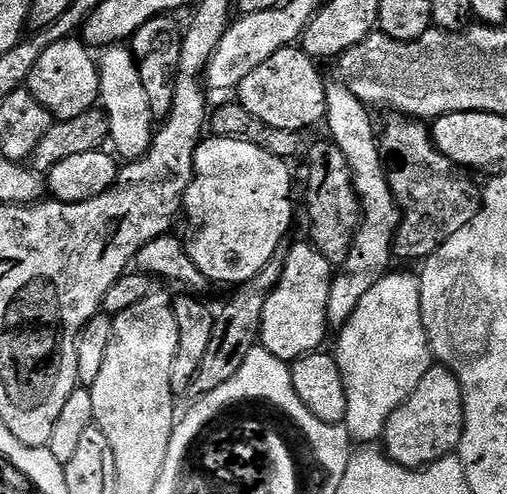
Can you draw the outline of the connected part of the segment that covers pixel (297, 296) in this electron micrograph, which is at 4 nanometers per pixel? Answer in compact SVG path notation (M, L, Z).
M310 243L292 244L285 259L284 274L276 289L265 302L264 314L261 315L259 341L282 361L294 363L297 358L324 348L323 340L329 334L327 308L329 291L333 280L333 266Z

